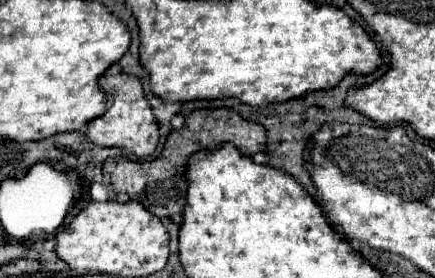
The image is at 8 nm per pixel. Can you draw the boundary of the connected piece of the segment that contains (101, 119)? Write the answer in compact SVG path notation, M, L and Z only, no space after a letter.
M125 73L101 75L99 79L101 79L99 87L107 95L113 97L113 103L111 103L107 113L103 113L103 115L99 115L87 123L85 137L95 145L127 149L127 151L135 153L137 157L151 155L157 147L157 141L159 141L159 127L157 127L157 121L153 117L153 111L145 99L145 95L143 95L143 87L141 87L139 79L133 75L125 75Z

